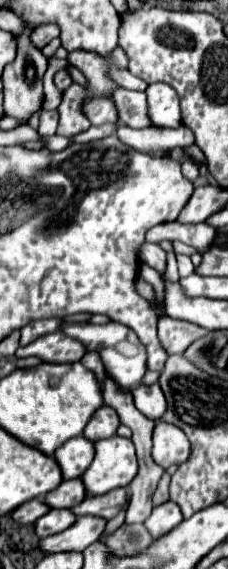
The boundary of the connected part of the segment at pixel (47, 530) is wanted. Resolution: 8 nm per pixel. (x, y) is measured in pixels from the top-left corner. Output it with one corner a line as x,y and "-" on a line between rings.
50,509
50,513
46,513
36,521
36,533
40,537
56,535
68,529
70,525
74,525
74,521
76,521
76,515
70,509

